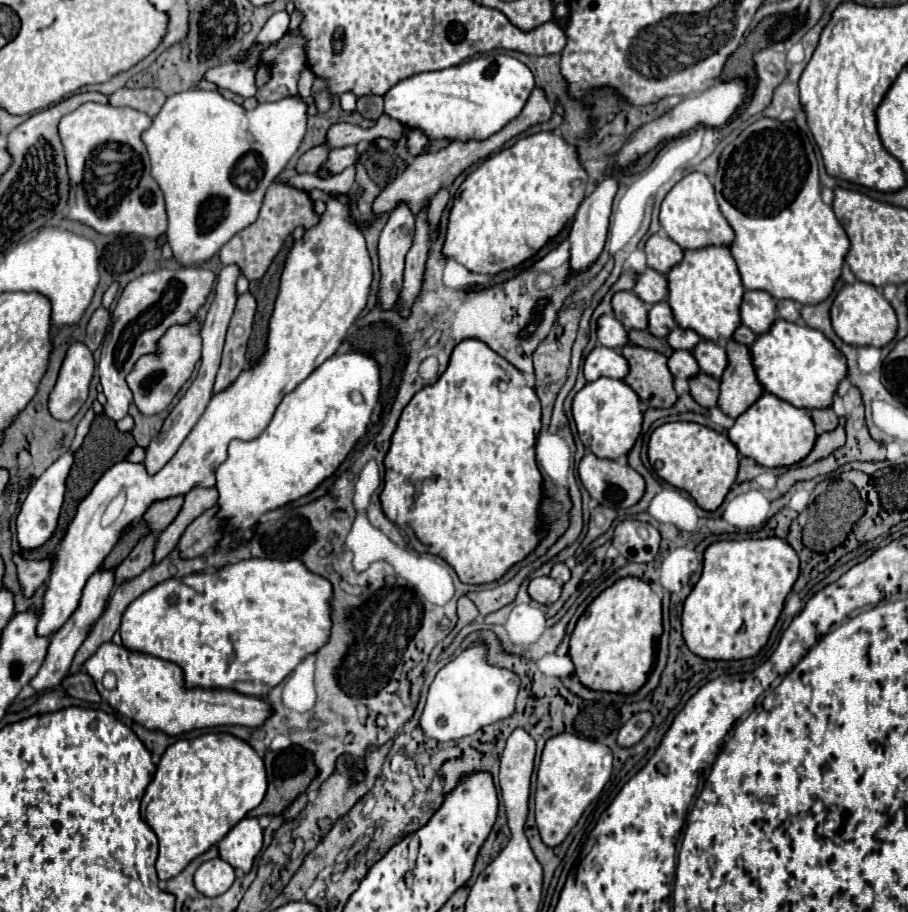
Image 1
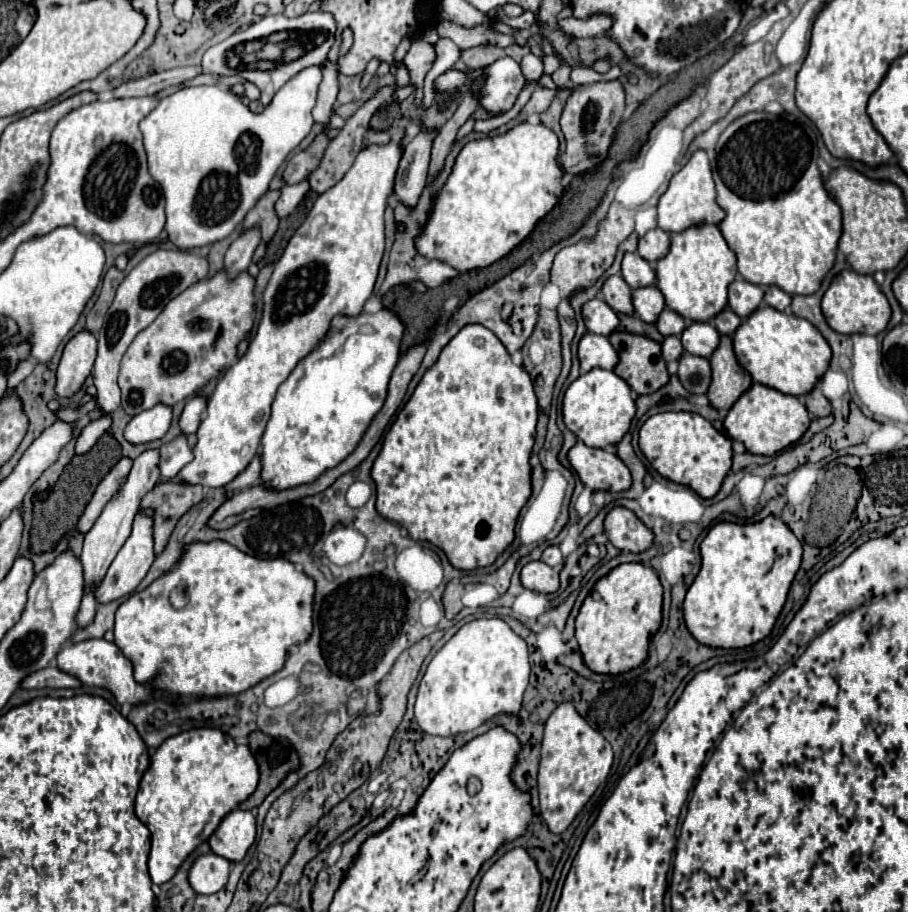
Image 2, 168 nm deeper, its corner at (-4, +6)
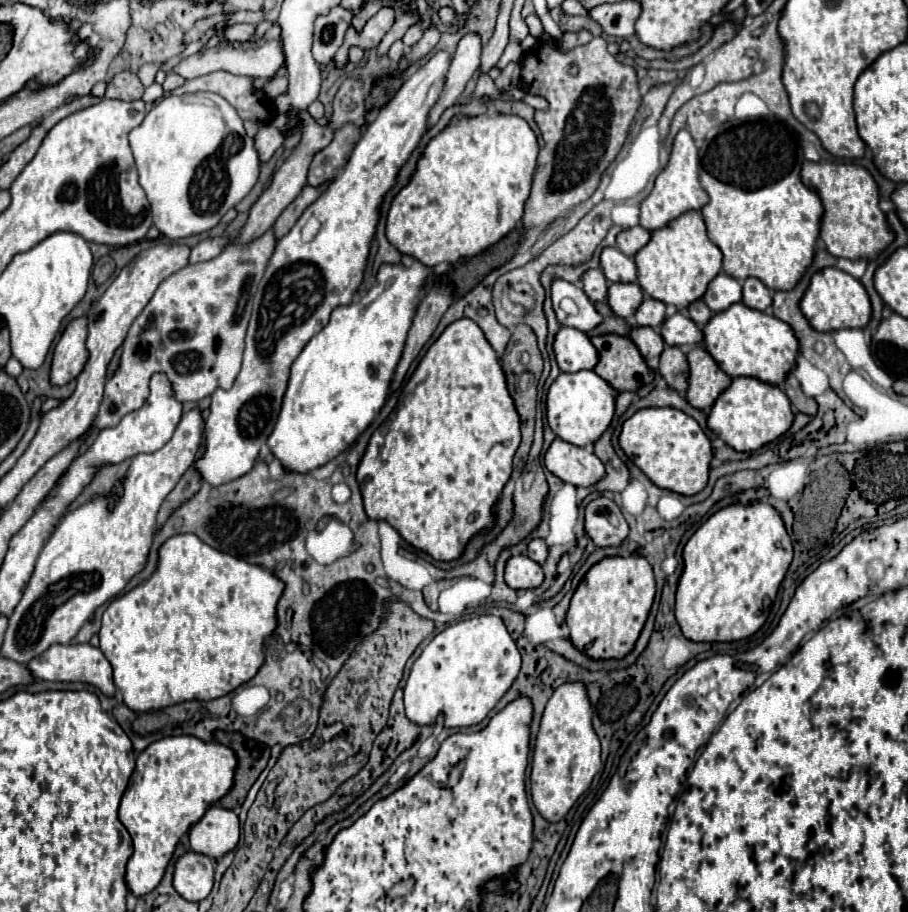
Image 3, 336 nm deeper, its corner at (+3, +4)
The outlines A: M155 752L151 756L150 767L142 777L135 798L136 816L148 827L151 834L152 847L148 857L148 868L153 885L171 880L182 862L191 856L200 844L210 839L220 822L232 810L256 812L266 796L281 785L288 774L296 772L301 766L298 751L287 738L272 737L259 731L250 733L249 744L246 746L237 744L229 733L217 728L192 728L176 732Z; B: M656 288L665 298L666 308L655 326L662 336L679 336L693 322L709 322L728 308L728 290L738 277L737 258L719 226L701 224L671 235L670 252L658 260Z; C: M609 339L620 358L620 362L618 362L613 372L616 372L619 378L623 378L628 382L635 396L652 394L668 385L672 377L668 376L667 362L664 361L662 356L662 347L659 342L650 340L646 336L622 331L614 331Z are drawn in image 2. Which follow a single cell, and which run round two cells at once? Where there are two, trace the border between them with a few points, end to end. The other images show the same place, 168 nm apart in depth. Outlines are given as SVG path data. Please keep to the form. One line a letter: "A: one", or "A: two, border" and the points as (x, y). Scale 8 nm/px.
A: two, border (248, 744), (259, 769), (259, 779), (253, 792), (239, 808)
B: two, border (666, 307), (670, 307), (679, 313), (688, 323)
C: one

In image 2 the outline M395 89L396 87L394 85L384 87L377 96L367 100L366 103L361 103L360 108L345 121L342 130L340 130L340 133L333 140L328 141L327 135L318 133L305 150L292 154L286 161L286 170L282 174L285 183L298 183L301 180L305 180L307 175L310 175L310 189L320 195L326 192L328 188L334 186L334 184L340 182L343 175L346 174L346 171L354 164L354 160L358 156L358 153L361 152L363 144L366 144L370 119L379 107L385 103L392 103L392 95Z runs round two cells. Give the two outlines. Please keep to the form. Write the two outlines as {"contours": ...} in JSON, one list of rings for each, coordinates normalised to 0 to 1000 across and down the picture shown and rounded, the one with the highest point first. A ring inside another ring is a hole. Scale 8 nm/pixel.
{"contours":[[[[434,93],[423,95],[415,105],[404,110],[403,113],[398,113],[395,116],[396,118],[392,121],[391,125],[380,133],[374,146],[372,146],[367,154],[362,154],[361,161],[357,166],[350,183],[348,183],[348,186],[343,189],[343,192],[340,193],[341,207],[348,209],[348,212],[352,214],[356,211],[359,211],[361,206],[368,204],[368,202],[371,202],[374,197],[377,197],[378,192],[380,192],[381,188],[388,183],[392,171],[394,171],[394,168],[398,167],[398,161],[400,158],[403,158],[407,130],[411,125],[415,123],[417,117],[424,113],[432,113],[432,104],[435,101],[435,98],[436,95]]],[[[350,146],[336,164],[322,169],[315,177],[315,186],[311,191],[314,201],[328,201],[336,197],[338,192],[343,192],[350,183],[361,157],[360,148]]]]}

